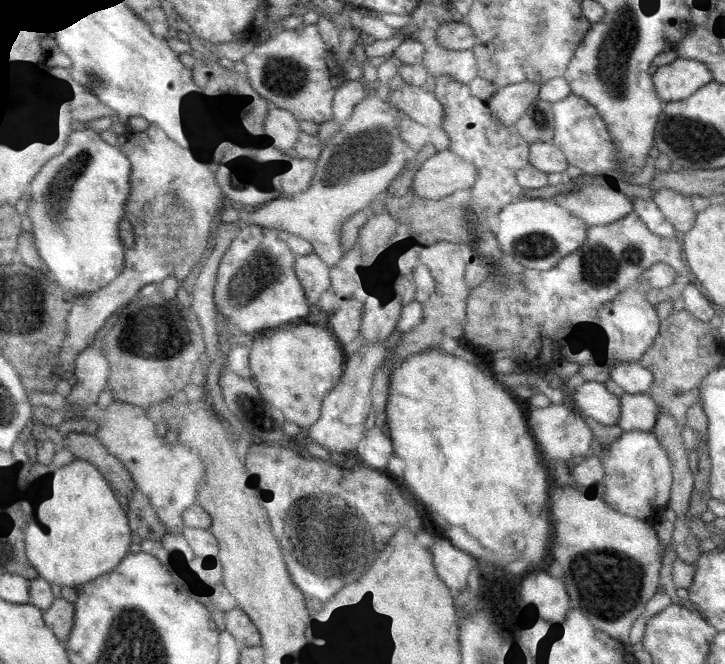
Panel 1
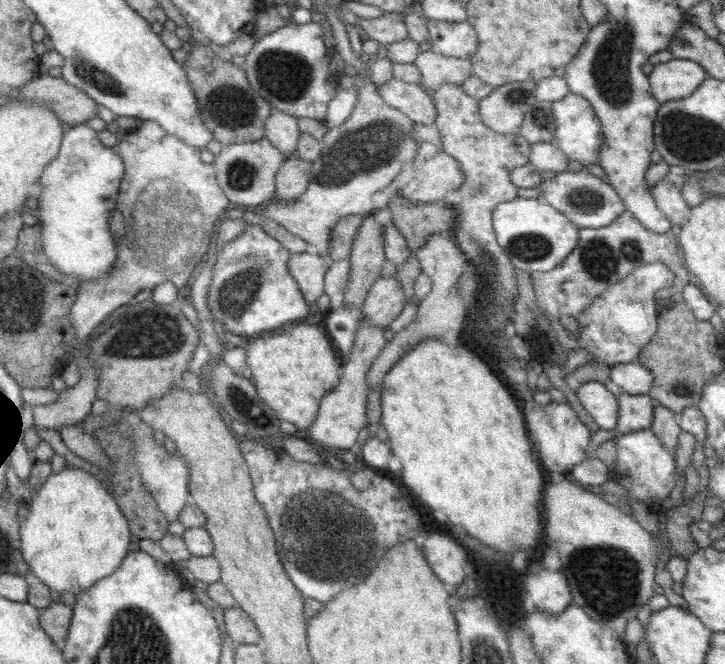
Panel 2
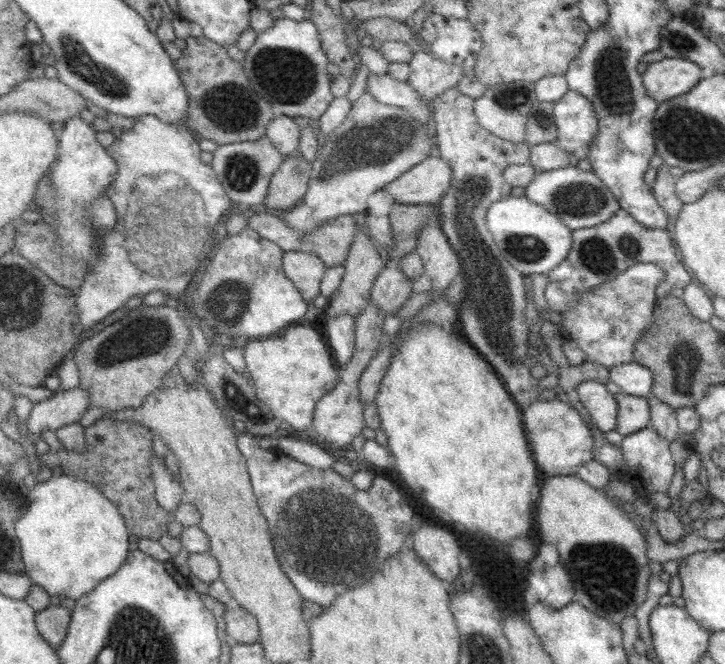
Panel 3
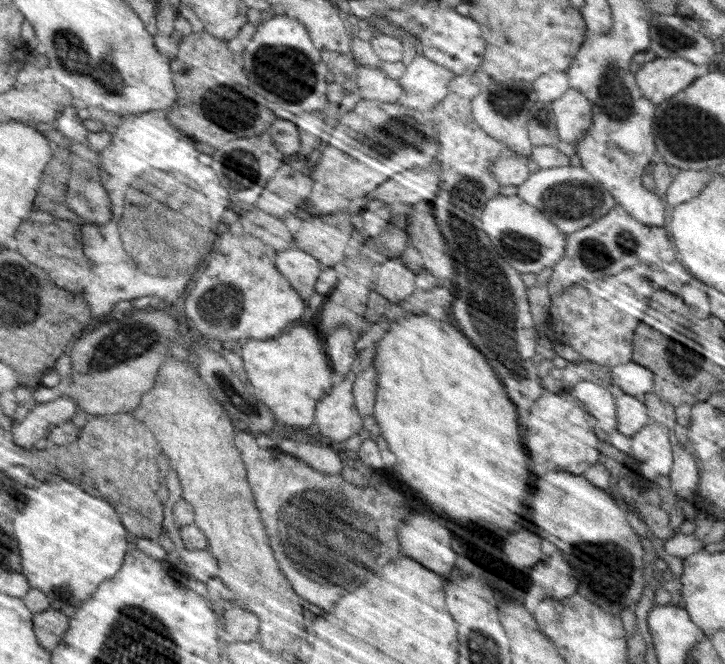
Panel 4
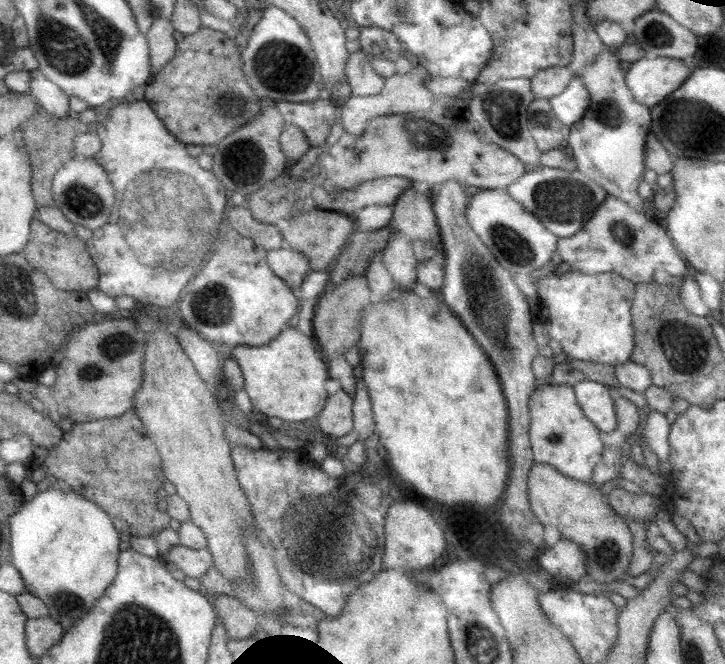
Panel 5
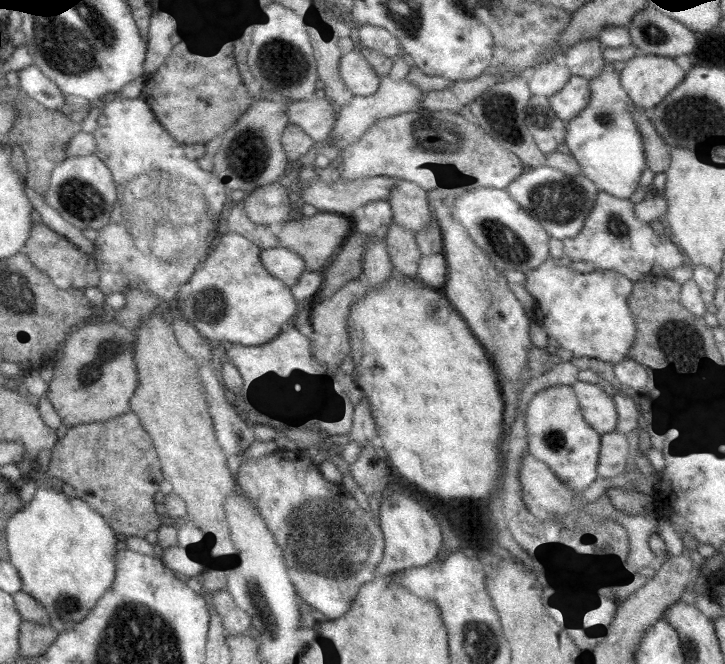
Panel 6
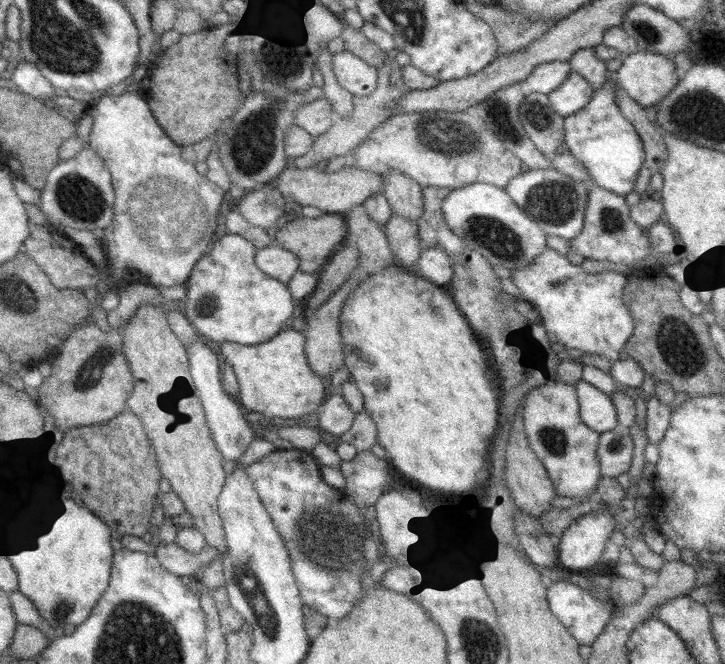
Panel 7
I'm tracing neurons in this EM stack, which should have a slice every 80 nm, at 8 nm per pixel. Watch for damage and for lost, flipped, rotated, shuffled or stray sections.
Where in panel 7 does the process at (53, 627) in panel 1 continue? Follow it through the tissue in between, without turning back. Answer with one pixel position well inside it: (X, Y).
(30, 641)

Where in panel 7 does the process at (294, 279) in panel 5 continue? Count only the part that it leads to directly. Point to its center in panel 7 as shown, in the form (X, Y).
(275, 261)

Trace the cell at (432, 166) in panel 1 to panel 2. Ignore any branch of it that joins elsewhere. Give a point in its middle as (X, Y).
(431, 181)

